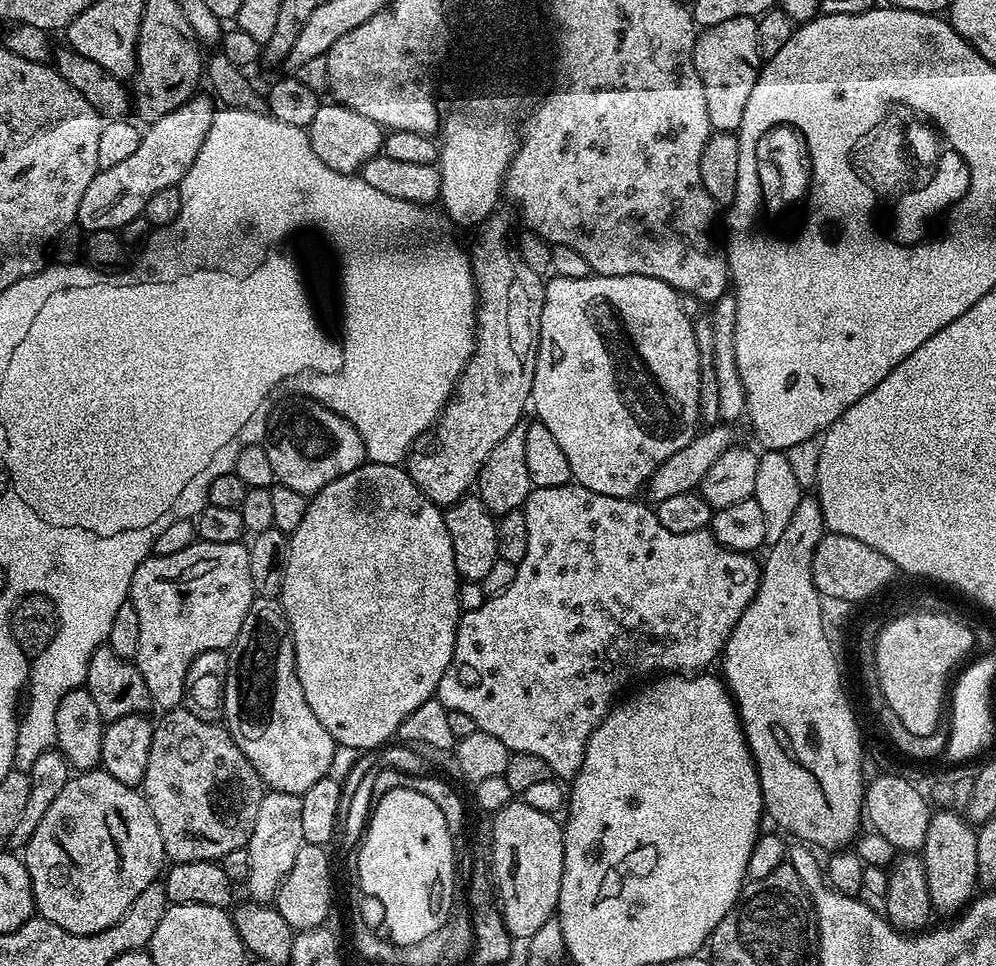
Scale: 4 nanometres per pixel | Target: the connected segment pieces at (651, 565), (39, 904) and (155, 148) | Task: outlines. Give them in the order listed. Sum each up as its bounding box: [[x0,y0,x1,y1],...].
[[435,482,762,778],[22,770,166,936],[76,94,217,233]]

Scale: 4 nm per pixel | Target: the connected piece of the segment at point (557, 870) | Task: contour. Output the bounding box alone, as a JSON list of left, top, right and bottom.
[491,799,564,942]

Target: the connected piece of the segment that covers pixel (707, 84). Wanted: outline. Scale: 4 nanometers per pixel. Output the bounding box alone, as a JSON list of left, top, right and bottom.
[692,16,762,132]

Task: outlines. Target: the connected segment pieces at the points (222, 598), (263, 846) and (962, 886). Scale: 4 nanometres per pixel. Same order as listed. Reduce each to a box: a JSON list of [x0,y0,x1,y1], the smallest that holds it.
[[128,540,254,709],[246,791,304,902],[922,810,978,918]]

